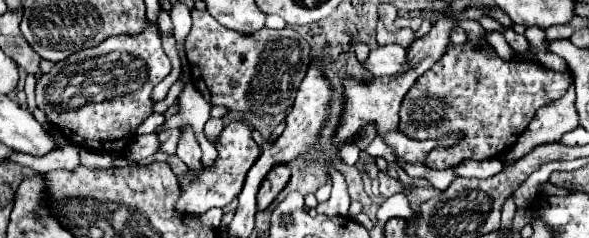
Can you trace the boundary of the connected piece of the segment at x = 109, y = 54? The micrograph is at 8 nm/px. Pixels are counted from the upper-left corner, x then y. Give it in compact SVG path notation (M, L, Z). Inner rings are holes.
M147 21L145 31L139 35L107 37L97 47L77 51L57 65L65 65L65 69L37 79L35 97L39 109L73 143L119 157L125 155L139 125L153 113L153 87L171 71L155 21Z

